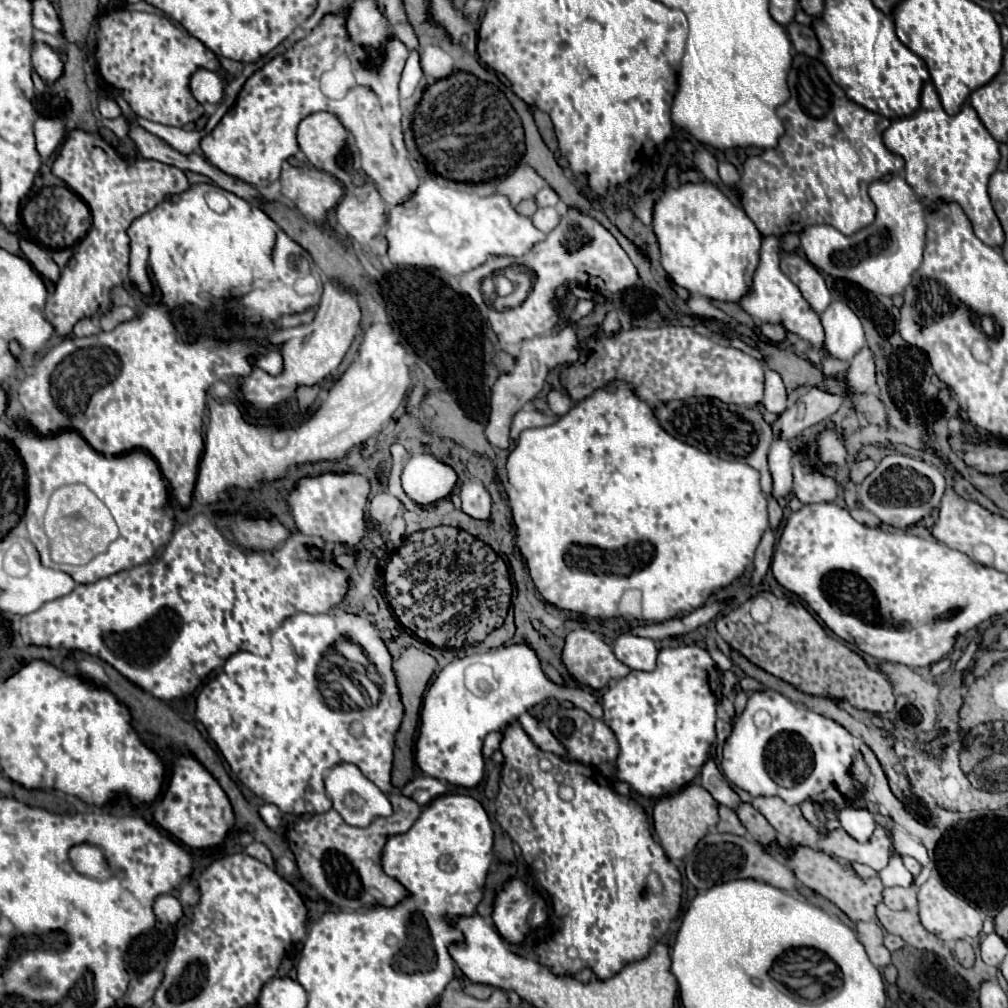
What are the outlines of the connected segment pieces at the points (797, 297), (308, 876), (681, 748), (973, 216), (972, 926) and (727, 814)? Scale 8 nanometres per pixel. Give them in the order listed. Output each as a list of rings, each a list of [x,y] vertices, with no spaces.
[[[775,236],[763,238],[759,252],[759,266],[753,274],[751,290],[745,296],[741,296],[739,306],[759,322],[779,324],[785,330],[797,334],[799,338],[811,342],[811,346],[819,346],[819,342],[823,342],[823,328],[819,326],[819,314],[815,314],[807,306],[805,298],[799,294],[799,288],[779,268],[779,240]]]
[[[391,794],[391,804],[393,814],[387,818],[377,818],[367,828],[349,826],[343,822],[343,818],[339,818],[335,810],[329,810],[325,814],[315,814],[309,820],[299,818],[287,832],[289,848],[305,882],[309,882],[309,886],[313,886],[317,894],[329,900],[333,906],[341,910],[357,910],[359,906],[375,904],[395,906],[407,896],[407,890],[397,880],[383,874],[379,866],[379,854],[383,850],[383,842],[387,842],[387,836],[407,832],[411,828],[411,822],[419,818],[421,808],[417,802],[403,794]]]
[[[693,644],[669,646],[659,650],[659,662],[653,672],[631,670],[603,694],[603,722],[617,738],[619,754],[613,782],[627,782],[639,796],[663,798],[679,792],[695,780],[705,764],[711,744],[716,741],[716,707],[722,696],[719,690],[719,668],[711,654]]]
[[[927,80],[921,88],[921,106],[917,112],[907,118],[893,120],[883,132],[883,142],[891,152],[905,158],[905,180],[925,204],[933,204],[935,200],[957,202],[979,240],[991,248],[999,248],[1003,244],[1003,228],[987,194],[989,176],[999,164],[999,144],[987,132],[969,102],[965,102],[957,114],[949,116],[939,102],[933,82]]]
[[[929,878],[919,888],[919,918],[921,924],[935,934],[943,942],[955,942],[955,940],[971,940],[977,938],[983,926],[983,916],[979,910],[971,908],[965,900],[951,894],[937,878]]]
[[[719,806],[719,824],[717,824],[717,830],[719,832],[737,834],[737,836],[745,836],[747,834],[747,830],[739,822],[737,814],[731,808],[727,808],[727,806]]]

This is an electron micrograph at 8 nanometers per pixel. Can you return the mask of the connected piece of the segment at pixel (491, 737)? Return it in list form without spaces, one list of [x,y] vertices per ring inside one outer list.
[[[495,730],[495,732],[487,734],[485,744],[483,744],[483,754],[485,754],[485,758],[489,758],[489,756],[499,748],[501,740],[503,740],[503,730]]]

